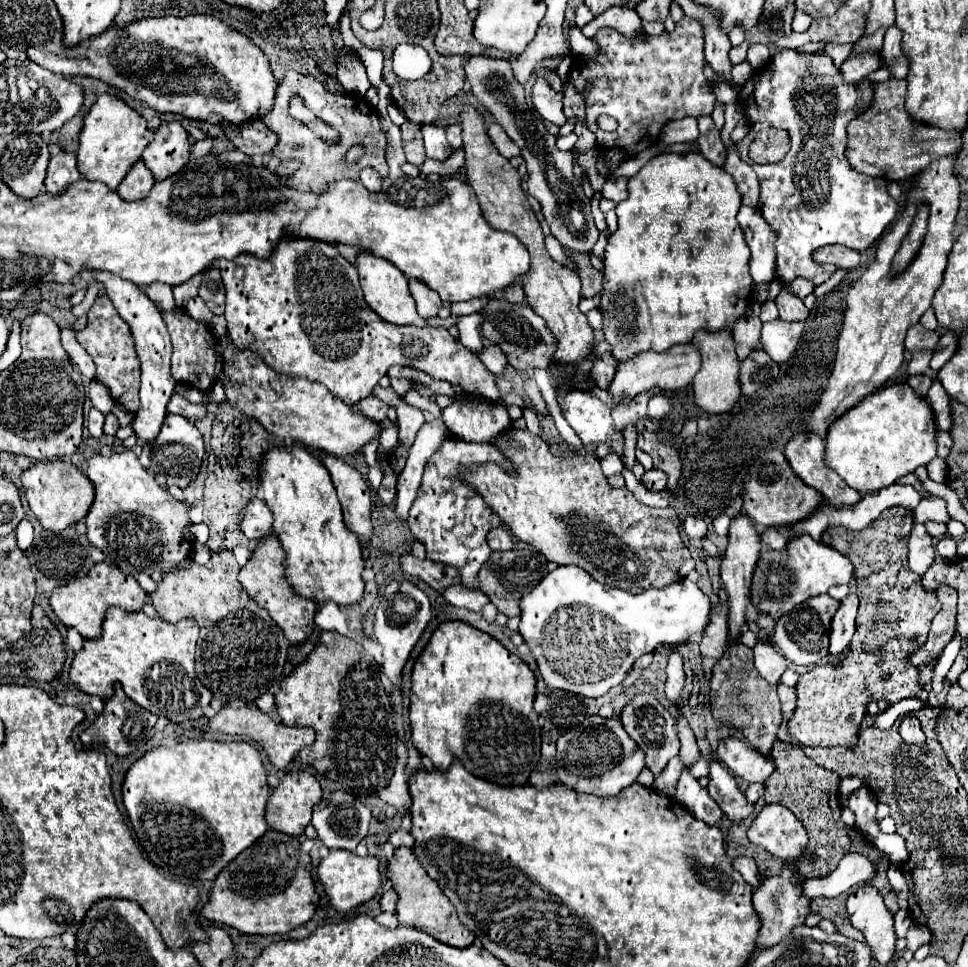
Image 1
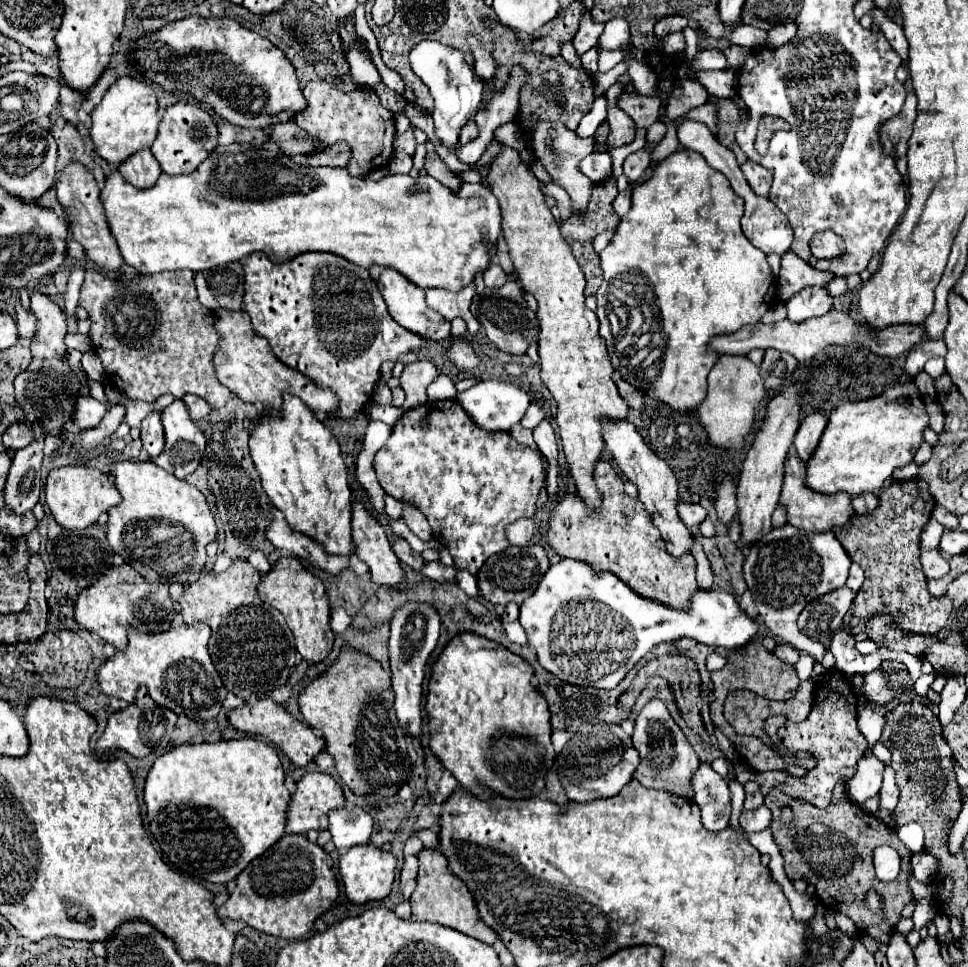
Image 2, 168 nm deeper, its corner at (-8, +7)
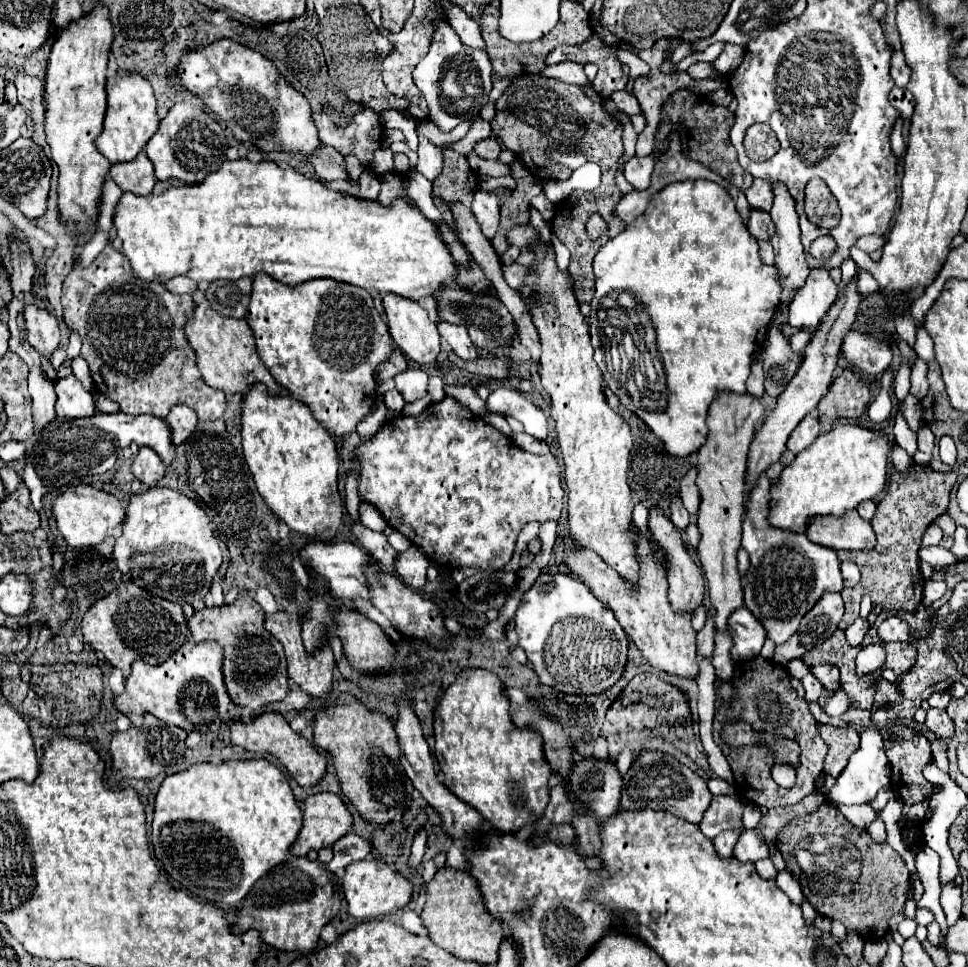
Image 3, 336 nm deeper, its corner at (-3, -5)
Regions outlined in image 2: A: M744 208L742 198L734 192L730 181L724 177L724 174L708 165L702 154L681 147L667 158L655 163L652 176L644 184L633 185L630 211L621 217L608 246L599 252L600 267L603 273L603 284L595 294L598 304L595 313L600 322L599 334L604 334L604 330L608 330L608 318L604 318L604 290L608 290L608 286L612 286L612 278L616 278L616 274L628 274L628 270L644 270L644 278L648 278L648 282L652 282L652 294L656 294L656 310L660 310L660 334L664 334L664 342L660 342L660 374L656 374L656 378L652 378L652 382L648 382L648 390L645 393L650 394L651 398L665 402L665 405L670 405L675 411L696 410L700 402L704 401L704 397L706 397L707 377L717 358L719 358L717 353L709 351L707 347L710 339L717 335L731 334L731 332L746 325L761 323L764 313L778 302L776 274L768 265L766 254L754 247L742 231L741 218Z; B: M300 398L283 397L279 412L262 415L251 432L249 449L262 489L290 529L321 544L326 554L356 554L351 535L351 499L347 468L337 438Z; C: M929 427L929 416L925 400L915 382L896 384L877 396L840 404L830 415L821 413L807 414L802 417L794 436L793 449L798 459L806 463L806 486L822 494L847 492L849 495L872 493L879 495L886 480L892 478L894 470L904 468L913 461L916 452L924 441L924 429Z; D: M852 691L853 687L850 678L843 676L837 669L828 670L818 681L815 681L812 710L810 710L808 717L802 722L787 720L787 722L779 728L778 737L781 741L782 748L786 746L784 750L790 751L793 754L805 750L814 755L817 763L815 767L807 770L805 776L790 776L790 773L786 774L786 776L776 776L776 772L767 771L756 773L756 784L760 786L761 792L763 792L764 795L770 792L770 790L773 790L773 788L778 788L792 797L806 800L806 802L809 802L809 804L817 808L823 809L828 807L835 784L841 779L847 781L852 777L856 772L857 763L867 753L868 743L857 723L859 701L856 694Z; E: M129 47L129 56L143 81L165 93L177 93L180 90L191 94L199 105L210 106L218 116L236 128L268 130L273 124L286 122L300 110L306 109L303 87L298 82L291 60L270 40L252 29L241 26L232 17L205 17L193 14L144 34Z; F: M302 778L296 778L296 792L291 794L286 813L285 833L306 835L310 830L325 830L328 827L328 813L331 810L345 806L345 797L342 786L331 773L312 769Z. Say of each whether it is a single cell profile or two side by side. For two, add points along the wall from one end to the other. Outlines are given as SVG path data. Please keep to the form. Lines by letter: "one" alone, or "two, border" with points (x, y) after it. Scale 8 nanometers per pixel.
A: one
B: one
C: two, border (827, 416), (825, 427), (815, 449), (807, 459), (807, 463)
D: one
E: one
F: one

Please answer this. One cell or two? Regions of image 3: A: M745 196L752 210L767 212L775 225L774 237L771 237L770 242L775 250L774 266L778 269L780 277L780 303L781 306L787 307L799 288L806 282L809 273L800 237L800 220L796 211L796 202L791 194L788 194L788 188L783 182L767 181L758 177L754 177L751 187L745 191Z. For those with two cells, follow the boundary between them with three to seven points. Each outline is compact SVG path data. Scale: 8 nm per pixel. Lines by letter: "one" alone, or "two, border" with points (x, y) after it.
A: two, border (770, 181), (773, 198), (769, 212)

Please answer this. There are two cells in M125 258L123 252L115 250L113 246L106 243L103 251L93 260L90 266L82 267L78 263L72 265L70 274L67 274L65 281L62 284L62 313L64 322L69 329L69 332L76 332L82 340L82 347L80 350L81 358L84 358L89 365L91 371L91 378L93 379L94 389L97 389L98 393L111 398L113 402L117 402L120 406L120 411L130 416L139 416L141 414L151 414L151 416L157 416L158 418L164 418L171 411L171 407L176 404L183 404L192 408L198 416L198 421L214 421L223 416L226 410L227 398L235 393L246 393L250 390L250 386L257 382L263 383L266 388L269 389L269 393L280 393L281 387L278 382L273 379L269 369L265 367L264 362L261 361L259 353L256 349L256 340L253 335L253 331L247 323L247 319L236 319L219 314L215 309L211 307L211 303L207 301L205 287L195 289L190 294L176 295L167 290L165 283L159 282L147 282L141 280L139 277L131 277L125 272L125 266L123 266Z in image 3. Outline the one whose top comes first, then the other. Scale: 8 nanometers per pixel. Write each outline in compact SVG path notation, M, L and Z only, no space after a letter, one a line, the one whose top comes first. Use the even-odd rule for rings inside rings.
M108 242L90 266L82 267L75 262L62 284L63 319L69 332L76 332L82 340L80 355L89 365L94 389L117 402L120 411L130 416L151 414L164 418L172 406L183 404L196 412L198 421L218 420L226 410L227 397L203 381L197 355L187 342L184 331L193 310L190 294L172 294L165 283L132 278L125 272L123 262L123 252L115 250Z
M205 287L190 293L193 310L186 323L185 335L197 355L198 370L205 384L221 390L229 398L235 393L246 393L250 386L263 383L269 393L280 393L281 387L273 379L269 369L261 361L256 349L256 340L247 319L236 319L219 314L207 301Z

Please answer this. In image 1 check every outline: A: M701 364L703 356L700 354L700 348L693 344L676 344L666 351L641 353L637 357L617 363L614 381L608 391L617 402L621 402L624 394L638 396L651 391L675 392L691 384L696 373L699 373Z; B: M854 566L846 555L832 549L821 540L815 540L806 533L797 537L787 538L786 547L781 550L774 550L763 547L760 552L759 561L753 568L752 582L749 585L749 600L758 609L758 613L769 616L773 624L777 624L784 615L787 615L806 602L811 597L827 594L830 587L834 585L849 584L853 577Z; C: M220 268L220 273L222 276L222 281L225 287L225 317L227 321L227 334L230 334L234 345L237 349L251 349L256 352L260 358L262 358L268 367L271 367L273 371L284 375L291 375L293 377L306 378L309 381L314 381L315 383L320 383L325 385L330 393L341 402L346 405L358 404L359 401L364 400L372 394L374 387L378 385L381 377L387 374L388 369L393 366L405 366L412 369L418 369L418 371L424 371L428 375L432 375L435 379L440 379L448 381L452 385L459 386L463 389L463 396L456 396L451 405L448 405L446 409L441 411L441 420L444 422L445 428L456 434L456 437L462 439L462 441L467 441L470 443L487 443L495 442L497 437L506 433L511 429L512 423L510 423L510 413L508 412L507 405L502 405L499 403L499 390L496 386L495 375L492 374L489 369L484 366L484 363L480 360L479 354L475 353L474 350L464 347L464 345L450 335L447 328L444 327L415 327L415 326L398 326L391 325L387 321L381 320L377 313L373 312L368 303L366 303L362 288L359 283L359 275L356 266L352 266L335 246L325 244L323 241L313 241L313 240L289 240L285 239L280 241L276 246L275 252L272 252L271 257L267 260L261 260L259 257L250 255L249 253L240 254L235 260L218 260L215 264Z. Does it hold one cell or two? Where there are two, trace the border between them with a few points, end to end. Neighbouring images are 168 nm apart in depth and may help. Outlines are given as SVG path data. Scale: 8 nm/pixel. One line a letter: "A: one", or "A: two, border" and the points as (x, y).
A: one
B: one
C: two, border (463, 396), (479, 395), (498, 402)

